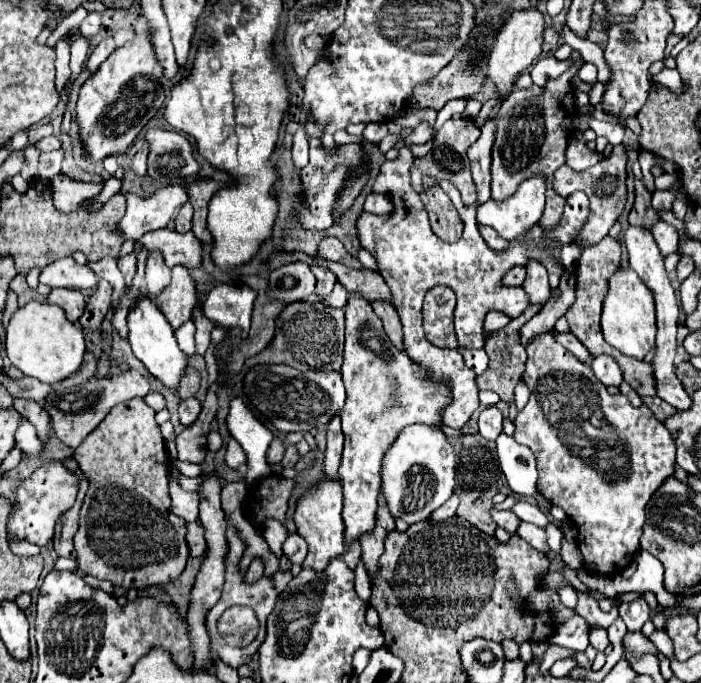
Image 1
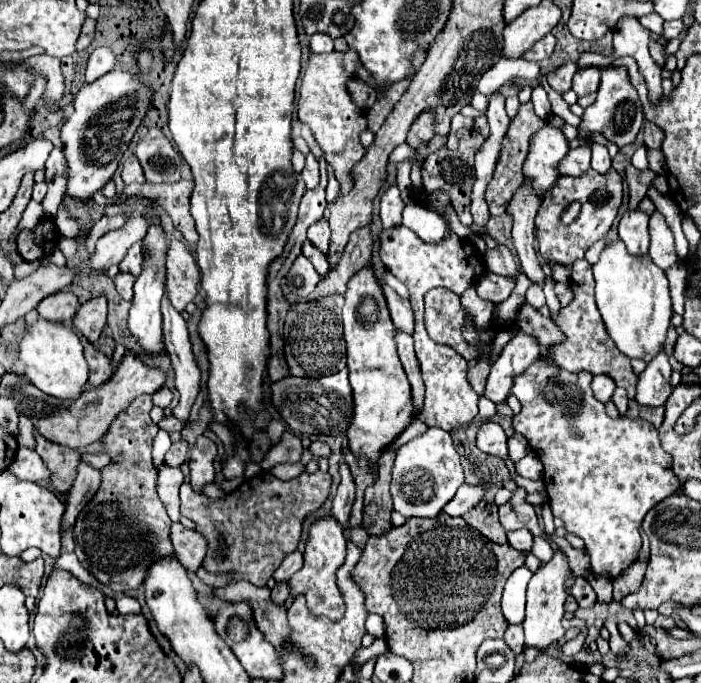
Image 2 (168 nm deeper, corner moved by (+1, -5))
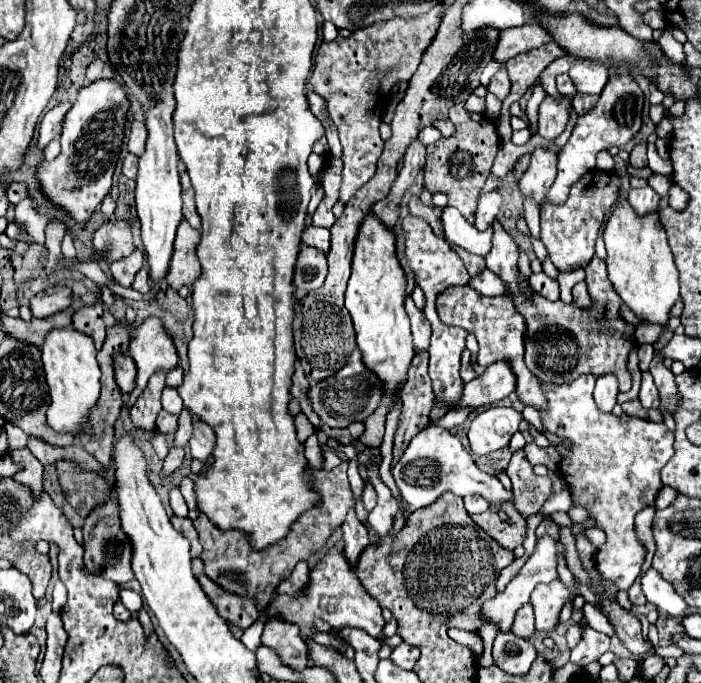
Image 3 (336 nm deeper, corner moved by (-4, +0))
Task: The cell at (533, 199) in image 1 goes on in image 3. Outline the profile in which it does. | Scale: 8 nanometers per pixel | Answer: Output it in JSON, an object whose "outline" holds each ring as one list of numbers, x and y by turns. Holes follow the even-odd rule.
{"outline":[[547,95,543,103,539,105,539,135,543,139,553,139,561,135,569,123,571,115,571,99,561,95,559,99,553,99]]}

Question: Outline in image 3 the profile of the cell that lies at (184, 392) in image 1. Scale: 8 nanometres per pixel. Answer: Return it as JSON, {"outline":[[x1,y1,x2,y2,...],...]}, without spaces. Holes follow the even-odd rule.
{"outline":[[183,409,183,413,179,415,179,429,177,429,177,433,175,433,173,445,175,445,175,447,187,447,189,437,191,437,191,413,187,413,187,411]]}

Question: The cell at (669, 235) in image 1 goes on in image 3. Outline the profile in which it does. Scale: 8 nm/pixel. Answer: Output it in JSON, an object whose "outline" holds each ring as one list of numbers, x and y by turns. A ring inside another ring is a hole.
{"outline":[[651,173,651,177,649,177,649,185,661,195,661,197,665,197,667,195,667,191,669,191,669,187,671,187,671,183,673,183,673,179,671,179,671,175,659,175,659,173]]}

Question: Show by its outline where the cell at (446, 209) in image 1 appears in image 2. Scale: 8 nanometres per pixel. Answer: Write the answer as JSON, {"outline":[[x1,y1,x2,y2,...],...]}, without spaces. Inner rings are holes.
{"outline":[[458,130,458,140,460,146,458,150,448,150,440,148,434,154,428,154,422,166,422,188,424,190,444,190,450,194,454,210,464,226,472,226,472,216,470,216,470,192,474,184,474,154,482,146,484,136,480,136,476,130]]}

